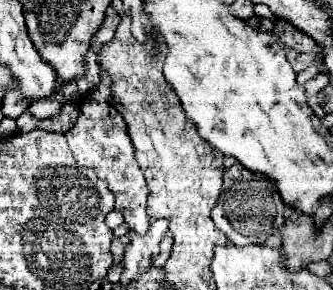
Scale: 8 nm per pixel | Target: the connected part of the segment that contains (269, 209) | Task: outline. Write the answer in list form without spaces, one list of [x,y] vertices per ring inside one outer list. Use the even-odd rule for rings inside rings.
[[[238,163],[224,171],[224,185],[218,205],[212,209],[212,219],[234,245],[244,247],[252,243],[264,243],[272,233],[282,229],[292,215],[294,209],[286,205],[282,197],[278,197],[278,189],[274,189],[274,181],[270,181],[270,177],[250,173],[250,169],[242,169]]]

